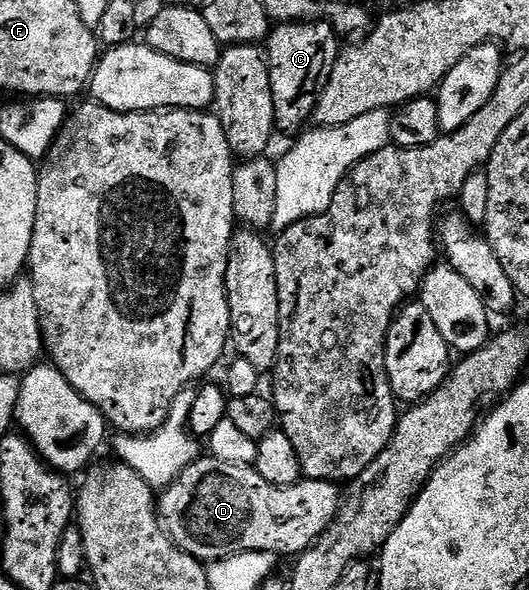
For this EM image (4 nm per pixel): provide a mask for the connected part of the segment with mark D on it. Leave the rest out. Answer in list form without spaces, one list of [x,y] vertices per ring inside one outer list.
[[[209,455],[199,456],[198,460],[194,461],[187,467],[182,474],[179,475],[174,482],[172,482],[165,489],[161,490],[160,496],[157,498],[157,515],[158,521],[162,527],[162,532],[170,537],[171,543],[178,549],[182,550],[188,556],[192,556],[201,563],[213,563],[215,561],[222,561],[226,557],[234,557],[238,553],[272,553],[281,555],[281,553],[291,553],[297,555],[303,553],[304,550],[309,549],[318,536],[323,533],[325,529],[329,529],[331,523],[334,521],[334,516],[338,514],[338,508],[342,506],[344,497],[340,492],[338,494],[339,486],[332,481],[312,481],[303,479],[297,481],[292,487],[287,489],[280,489],[272,483],[266,482],[265,479],[260,479],[260,475],[249,465],[229,465],[223,461],[218,461],[216,458]]]

